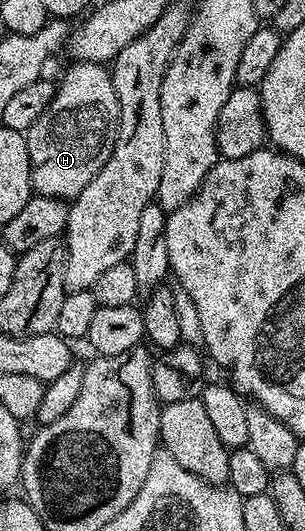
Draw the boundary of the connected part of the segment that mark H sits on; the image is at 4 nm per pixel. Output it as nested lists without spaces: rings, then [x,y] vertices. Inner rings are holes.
[[[74,63],[59,80],[53,100],[25,133],[33,191],[38,196],[72,201],[111,158],[121,121],[119,98],[108,67]]]

